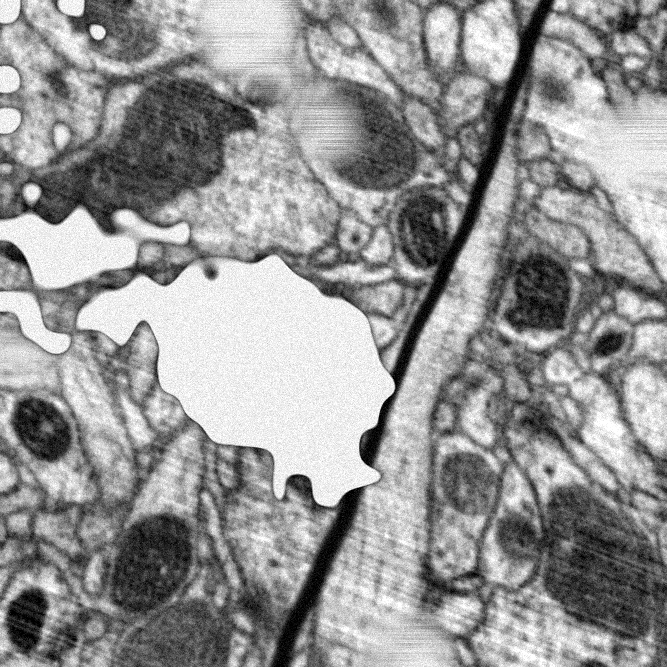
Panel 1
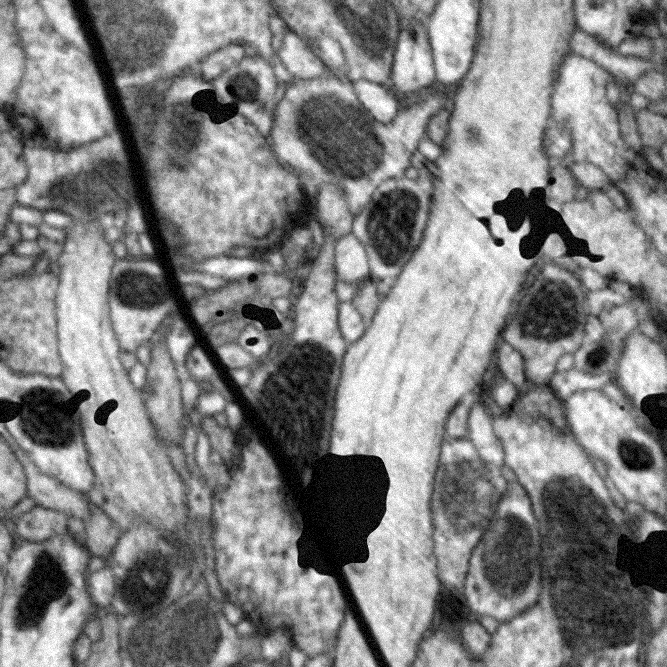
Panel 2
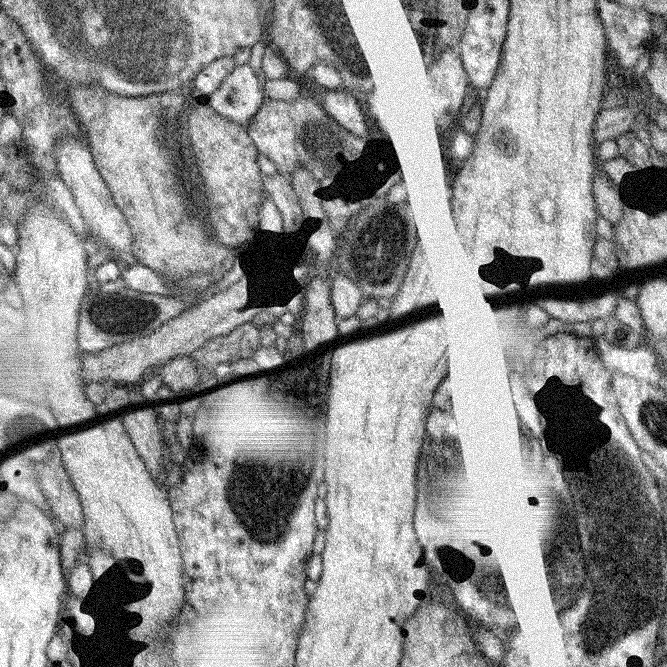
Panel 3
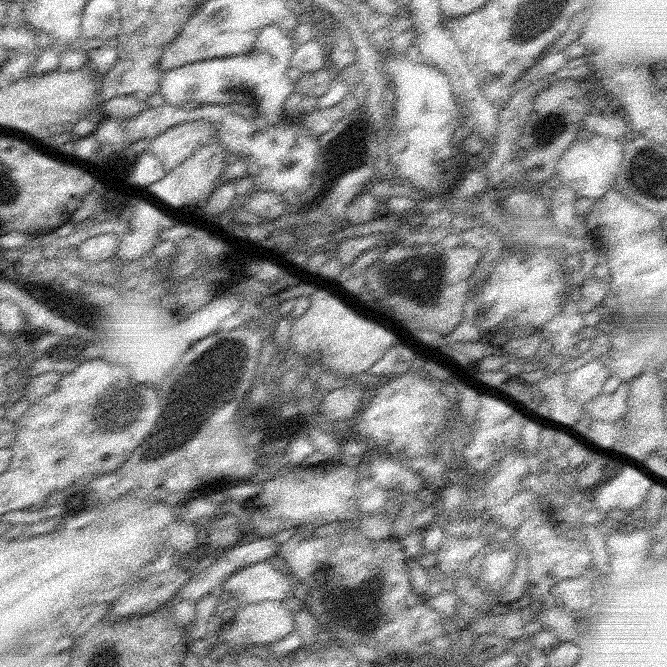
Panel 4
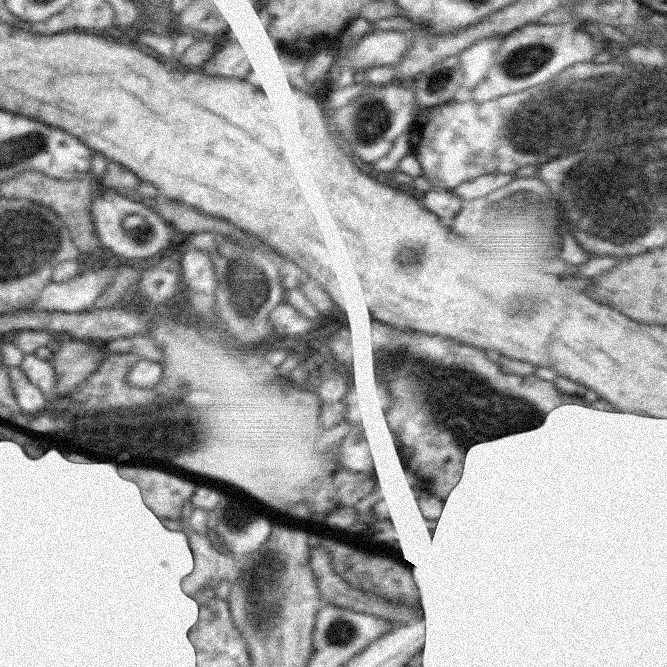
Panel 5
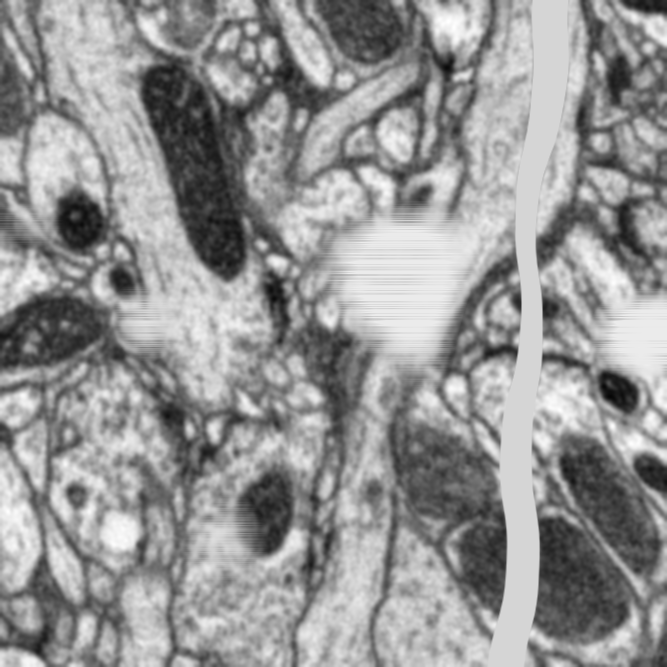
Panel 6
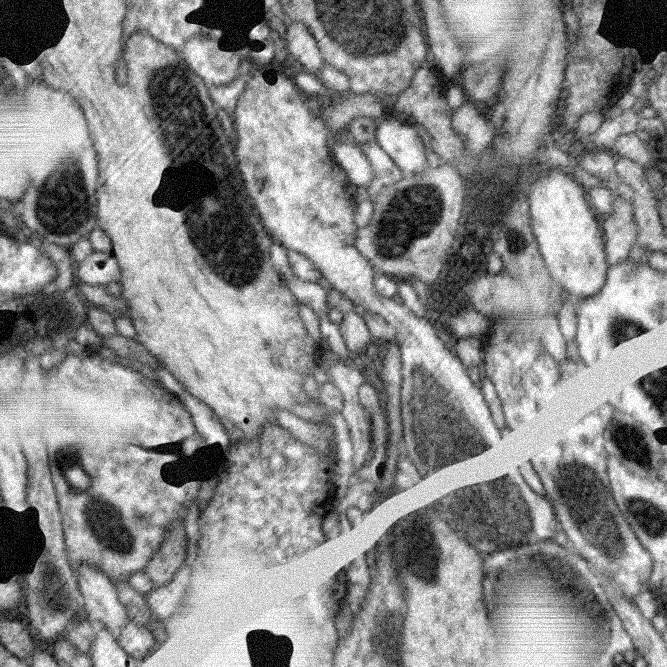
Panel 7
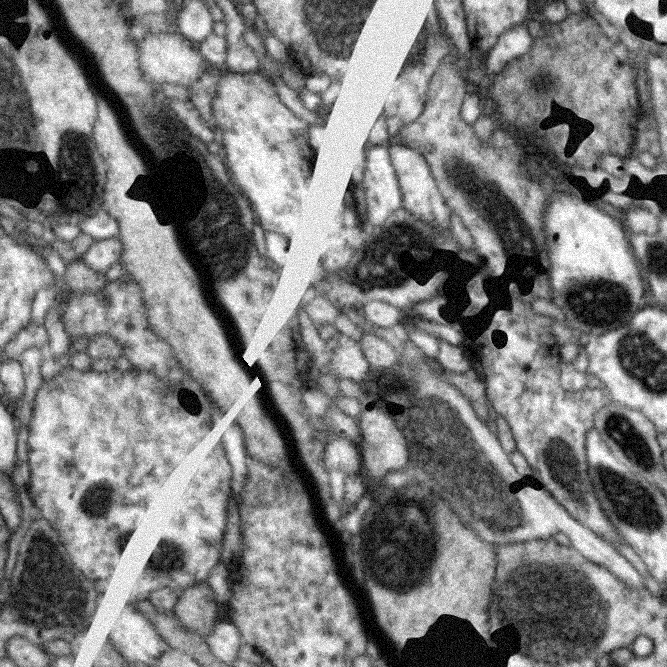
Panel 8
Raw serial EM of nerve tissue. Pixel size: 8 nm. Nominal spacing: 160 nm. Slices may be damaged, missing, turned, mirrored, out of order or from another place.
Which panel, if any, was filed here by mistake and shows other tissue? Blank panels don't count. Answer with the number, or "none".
4

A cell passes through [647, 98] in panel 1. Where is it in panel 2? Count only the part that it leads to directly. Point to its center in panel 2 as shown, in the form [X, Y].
[655, 130]

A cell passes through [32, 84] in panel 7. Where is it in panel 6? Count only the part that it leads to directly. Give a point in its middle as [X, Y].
[69, 189]

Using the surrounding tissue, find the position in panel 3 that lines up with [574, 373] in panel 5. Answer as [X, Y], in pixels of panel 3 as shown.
[327, 562]

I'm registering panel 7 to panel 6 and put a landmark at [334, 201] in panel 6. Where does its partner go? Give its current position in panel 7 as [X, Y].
[340, 201]

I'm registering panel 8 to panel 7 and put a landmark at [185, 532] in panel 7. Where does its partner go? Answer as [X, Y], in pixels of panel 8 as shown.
[211, 541]

